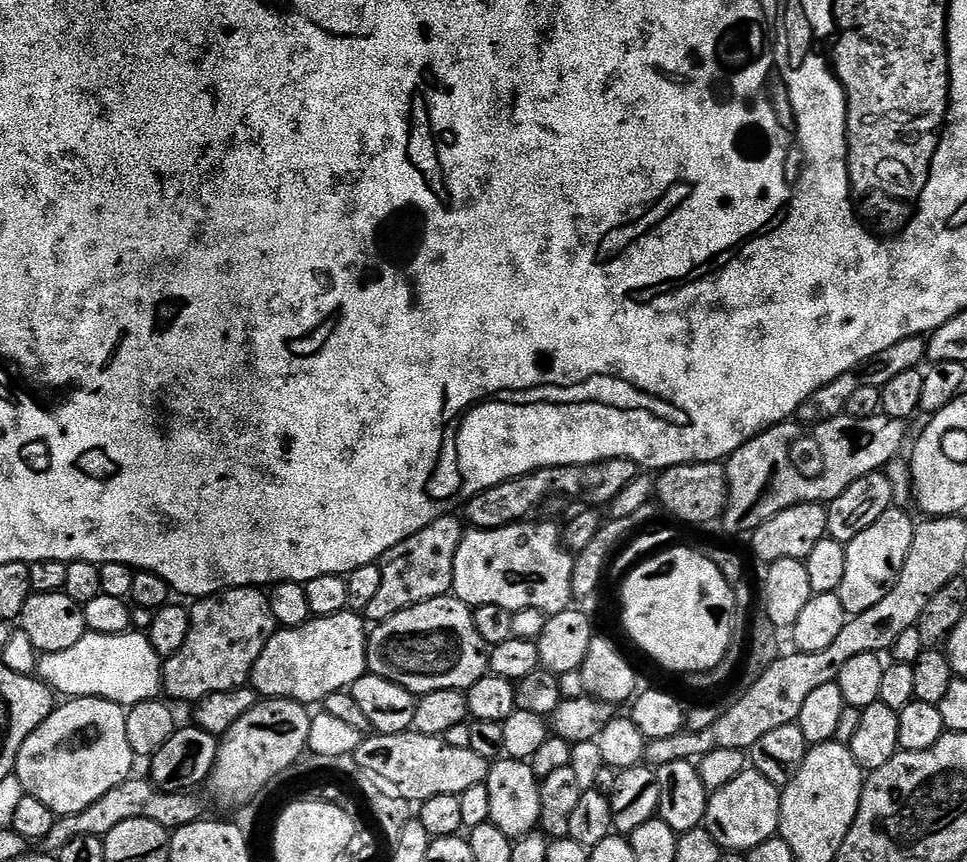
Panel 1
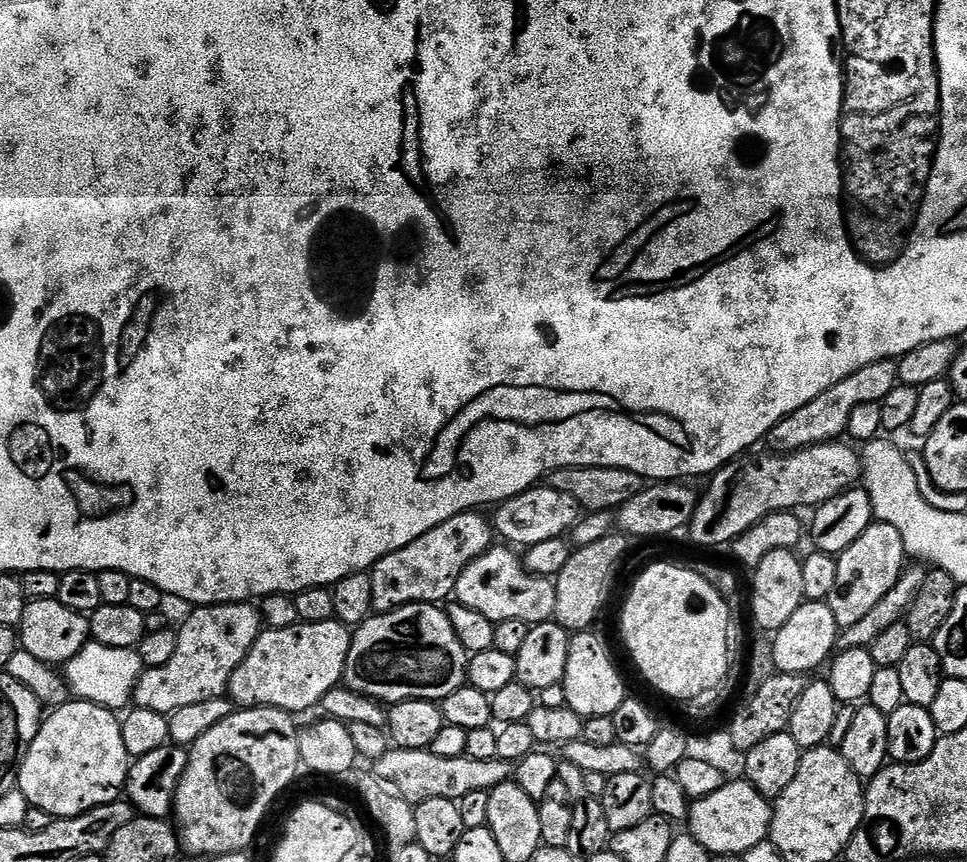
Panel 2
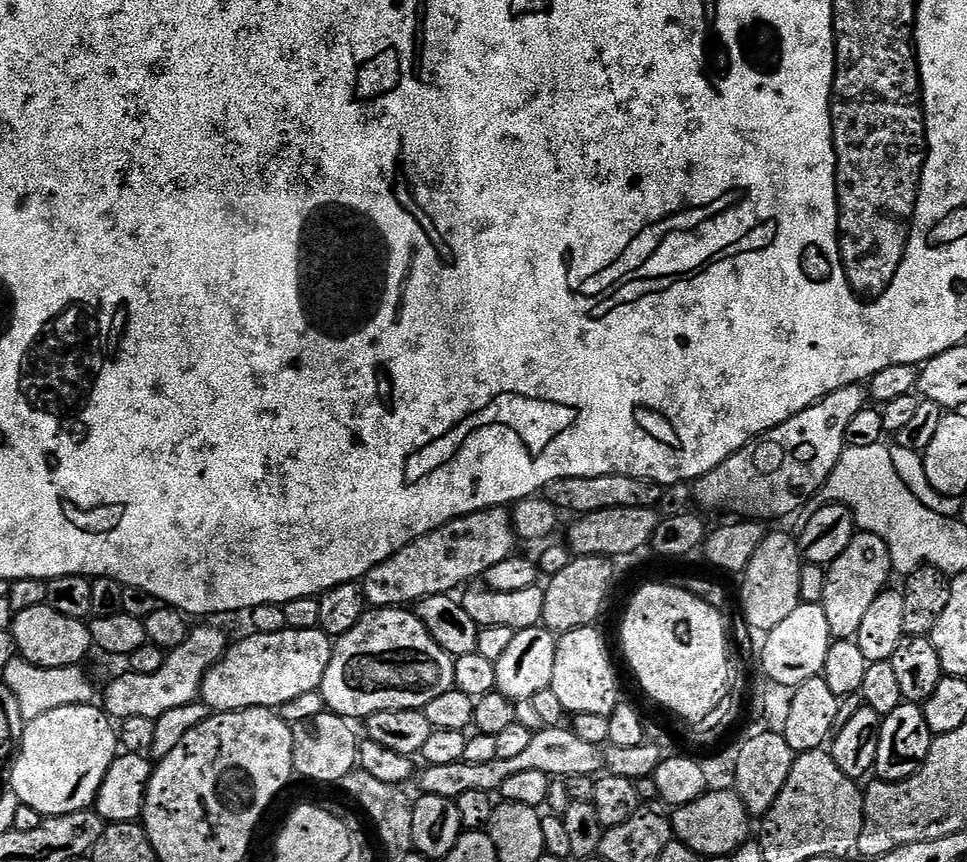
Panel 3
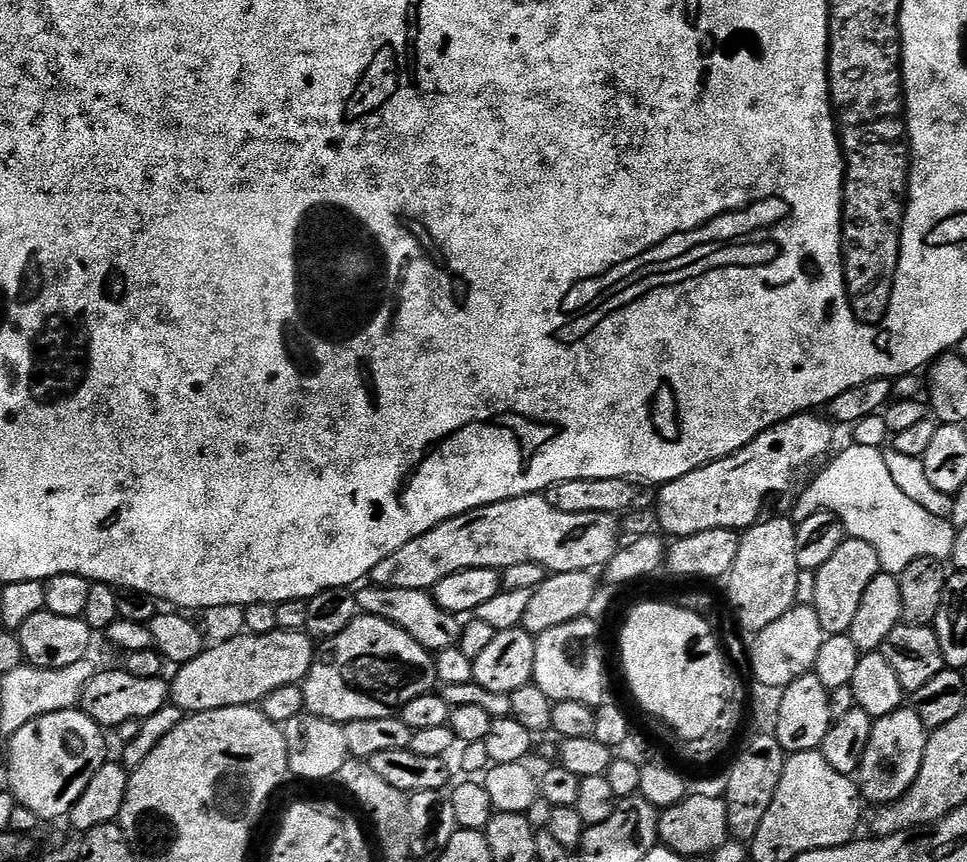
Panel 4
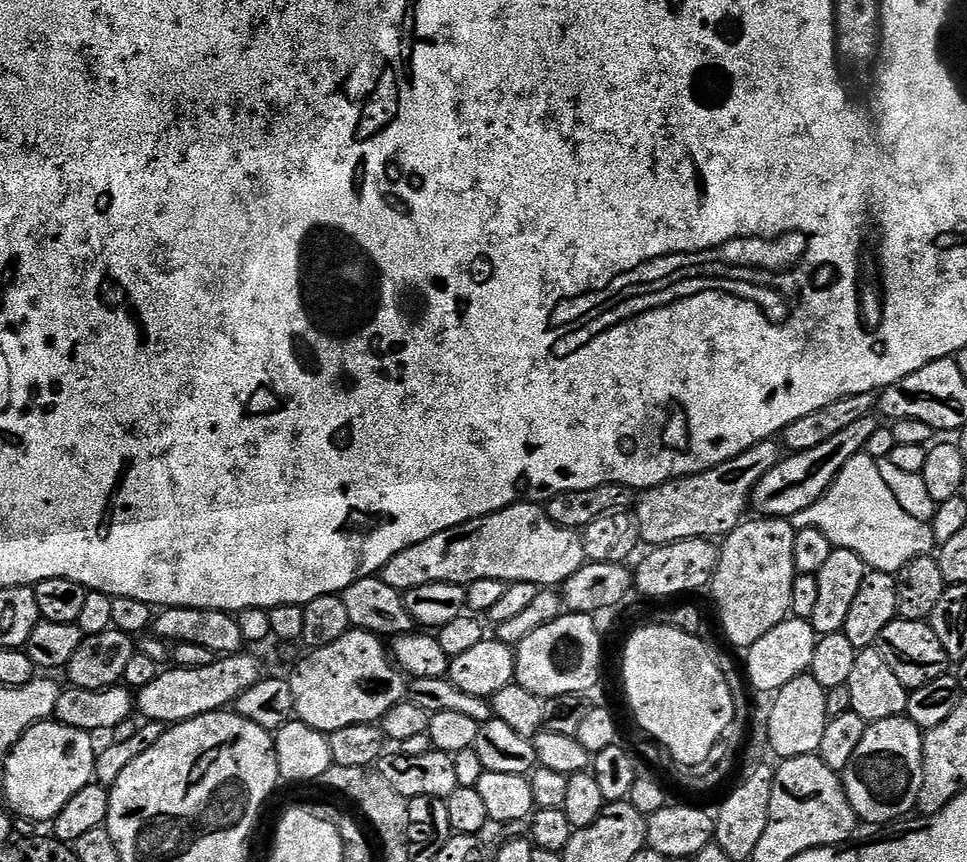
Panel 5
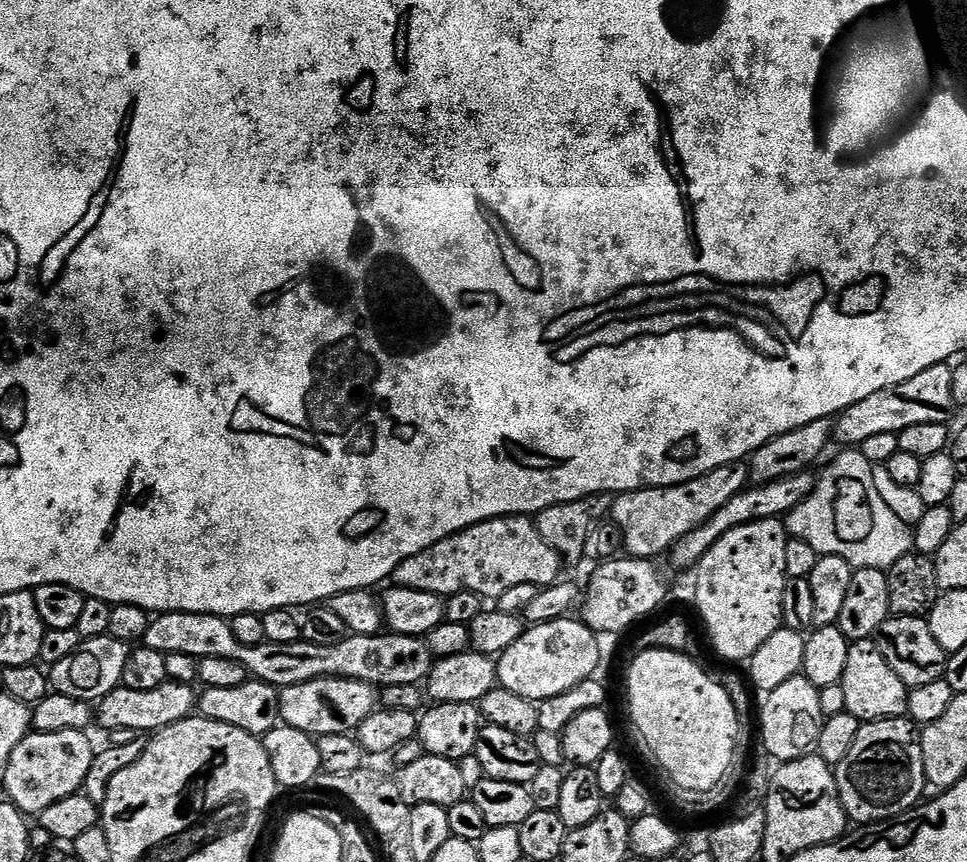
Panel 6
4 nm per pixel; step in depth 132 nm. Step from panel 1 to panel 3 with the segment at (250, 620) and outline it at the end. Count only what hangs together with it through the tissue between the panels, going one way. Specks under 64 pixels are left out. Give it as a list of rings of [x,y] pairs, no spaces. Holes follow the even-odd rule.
[[[204,622],[201,628],[193,627],[189,631],[186,642],[182,642],[182,646],[171,649],[165,655],[162,662],[162,670],[154,670],[154,674],[138,674],[127,670],[121,671],[121,676],[116,676],[104,688],[104,701],[102,707],[113,721],[119,722],[126,718],[150,718],[155,720],[162,714],[166,714],[166,710],[175,710],[177,706],[186,706],[187,704],[197,703],[200,695],[200,687],[202,686],[202,678],[206,678],[206,674],[210,671],[219,660],[222,659],[224,653],[230,647],[230,639],[220,628],[211,628],[211,623]]]

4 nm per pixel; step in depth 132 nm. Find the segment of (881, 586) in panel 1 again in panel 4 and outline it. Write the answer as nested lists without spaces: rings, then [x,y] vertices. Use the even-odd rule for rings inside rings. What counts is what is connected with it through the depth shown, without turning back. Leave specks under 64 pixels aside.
[[[846,538],[838,551],[826,563],[816,569],[814,582],[814,602],[811,607],[818,614],[818,622],[822,622],[825,637],[846,636],[850,626],[854,626],[854,618],[858,618],[858,610],[862,606],[862,598],[874,582],[874,578],[882,571],[878,550],[870,546],[870,542],[862,542]]]

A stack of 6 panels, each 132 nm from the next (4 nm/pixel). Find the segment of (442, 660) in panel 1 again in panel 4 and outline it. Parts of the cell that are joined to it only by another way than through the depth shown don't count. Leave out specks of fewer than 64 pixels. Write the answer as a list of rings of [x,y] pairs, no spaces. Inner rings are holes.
[[[358,614],[338,638],[327,641],[312,663],[312,669],[302,685],[304,706],[311,715],[321,716],[339,724],[349,724],[358,718],[390,718],[403,710],[406,702],[422,698],[422,694],[437,687],[437,657],[414,642],[406,630],[386,622],[386,618],[374,618]]]

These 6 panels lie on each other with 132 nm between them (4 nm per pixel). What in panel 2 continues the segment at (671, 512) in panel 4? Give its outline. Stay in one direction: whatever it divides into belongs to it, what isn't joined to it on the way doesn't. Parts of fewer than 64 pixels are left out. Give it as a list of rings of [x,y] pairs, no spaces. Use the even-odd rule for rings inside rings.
[[[883,360],[874,362],[838,382],[838,386],[830,386],[826,394],[818,394],[814,402],[802,406],[794,414],[785,416],[784,420],[770,433],[771,447],[783,454],[785,452],[797,452],[799,448],[809,448],[815,444],[831,444],[839,441],[847,433],[850,414],[862,402],[874,402],[879,404],[890,390],[894,390],[900,378],[900,369],[896,360]]]

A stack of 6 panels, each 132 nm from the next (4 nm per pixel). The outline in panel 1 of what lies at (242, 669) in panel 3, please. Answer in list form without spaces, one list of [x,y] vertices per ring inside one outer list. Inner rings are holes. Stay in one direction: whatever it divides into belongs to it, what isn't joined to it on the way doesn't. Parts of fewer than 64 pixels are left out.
[[[347,611],[329,616],[318,616],[307,620],[301,628],[280,628],[266,642],[262,654],[258,654],[258,662],[254,662],[250,677],[251,687],[261,697],[270,700],[296,700],[305,706],[319,705],[330,694],[351,689],[358,678],[368,672],[368,634],[366,620],[359,612]]]

